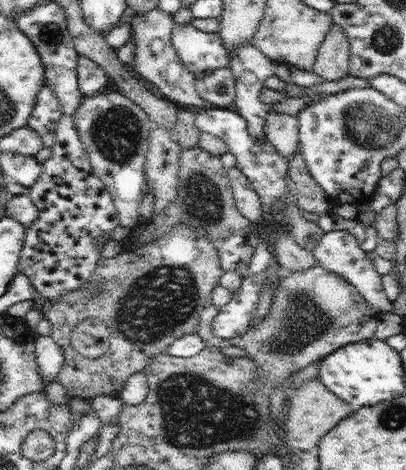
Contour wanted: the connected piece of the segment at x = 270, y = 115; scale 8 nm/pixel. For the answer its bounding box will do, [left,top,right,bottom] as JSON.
[265,112,299,158]

